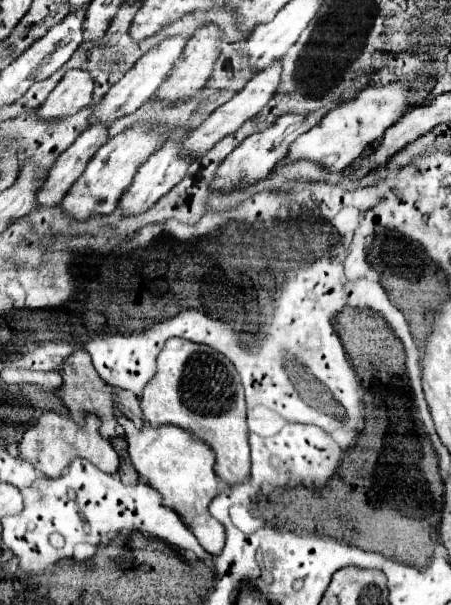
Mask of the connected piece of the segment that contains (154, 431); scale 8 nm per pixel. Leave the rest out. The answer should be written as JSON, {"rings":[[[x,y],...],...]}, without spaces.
{"rings":[[[121,412],[115,416],[125,430],[129,456],[135,470],[147,480],[149,486],[153,486],[163,496],[163,504],[167,504],[183,518],[183,522],[189,526],[189,530],[193,530],[193,534],[199,538],[201,546],[209,554],[213,556],[221,554],[225,544],[225,528],[207,510],[211,500],[223,488],[221,480],[215,476],[215,470],[213,470],[213,464],[215,464],[213,450],[201,440],[189,438],[189,434],[177,426],[159,426],[159,428],[143,426],[141,430],[137,430],[135,424],[127,420]]]}

